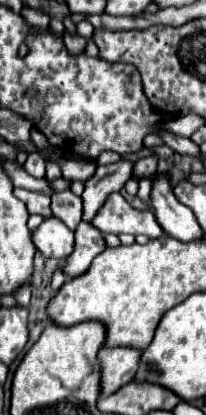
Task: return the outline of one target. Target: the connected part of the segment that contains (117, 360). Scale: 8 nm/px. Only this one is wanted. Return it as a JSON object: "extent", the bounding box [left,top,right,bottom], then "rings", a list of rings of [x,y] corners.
{"extent":[99,347,141,395],"rings":[[[103,347],[99,353],[101,361],[101,385],[103,385],[103,395],[111,395],[135,377],[135,369],[139,367],[139,357],[141,349],[107,349]]]}

